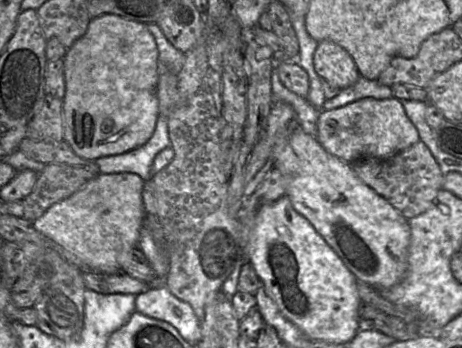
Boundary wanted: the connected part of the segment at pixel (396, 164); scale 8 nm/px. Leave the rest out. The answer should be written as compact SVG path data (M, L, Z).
M418 141L388 159L365 157L351 163L354 172L368 186L388 200L408 220L423 213L443 189L443 173L429 148Z

